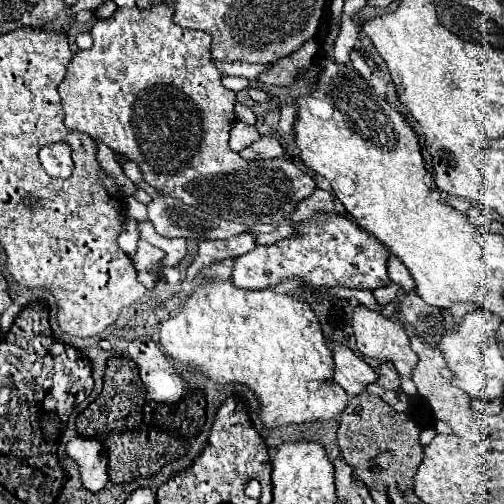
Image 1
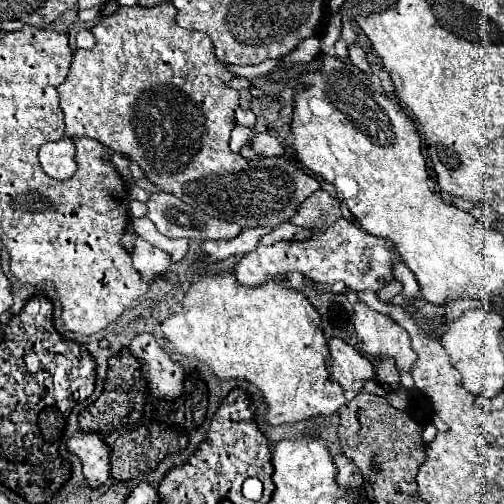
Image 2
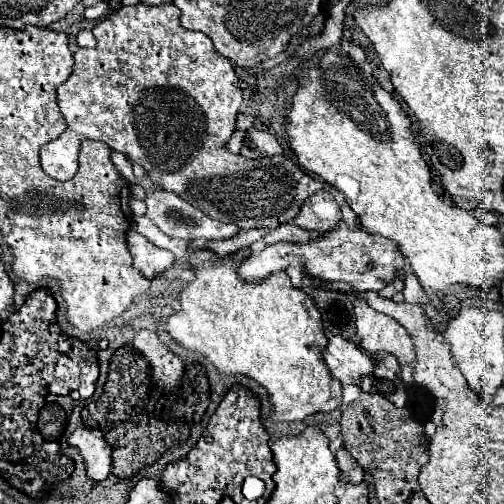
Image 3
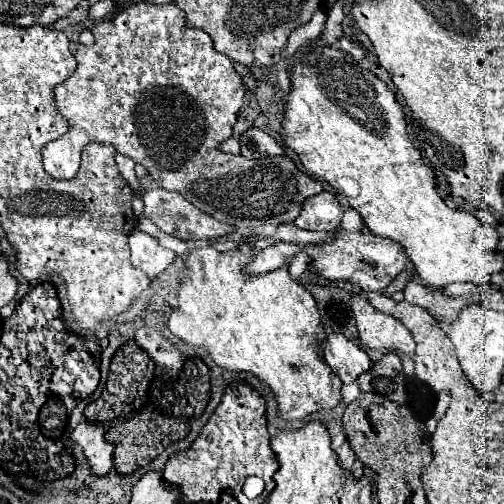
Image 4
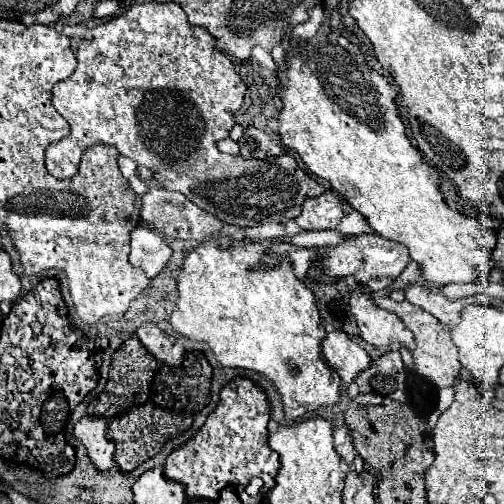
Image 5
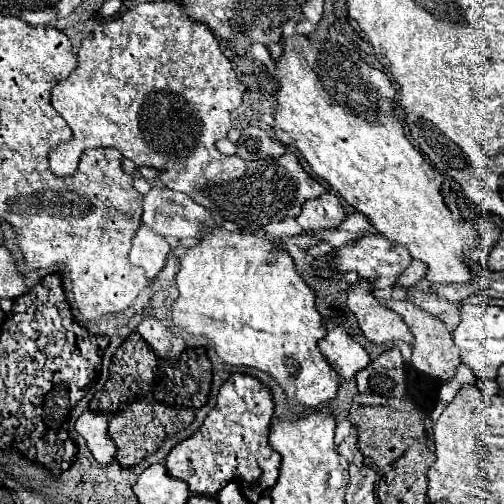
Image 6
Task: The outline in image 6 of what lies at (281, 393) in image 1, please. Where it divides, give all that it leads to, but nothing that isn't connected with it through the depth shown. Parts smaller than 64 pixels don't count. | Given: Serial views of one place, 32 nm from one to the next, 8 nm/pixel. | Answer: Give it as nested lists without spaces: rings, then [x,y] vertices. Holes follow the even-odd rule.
[[[216,228],[196,246],[186,248],[178,260],[180,270],[176,282],[180,296],[172,308],[172,324],[175,327],[193,338],[206,336],[206,345],[211,345],[226,364],[268,372],[284,390],[292,416],[300,416],[304,410],[320,404],[330,404],[336,398],[340,378],[318,350],[318,340],[326,336],[326,330],[322,326],[322,316],[314,308],[314,292],[298,276],[290,254],[276,252],[272,238],[262,232],[250,234],[248,230],[228,232]]]

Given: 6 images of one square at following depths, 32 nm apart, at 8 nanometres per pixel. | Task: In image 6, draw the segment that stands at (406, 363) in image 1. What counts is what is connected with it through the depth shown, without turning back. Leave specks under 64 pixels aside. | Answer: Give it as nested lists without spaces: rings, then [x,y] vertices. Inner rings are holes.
[[[356,282],[356,286],[348,290],[348,308],[354,312],[358,326],[368,342],[414,342],[414,336],[404,320],[396,312],[384,308],[376,296],[372,296],[372,286],[368,282]]]

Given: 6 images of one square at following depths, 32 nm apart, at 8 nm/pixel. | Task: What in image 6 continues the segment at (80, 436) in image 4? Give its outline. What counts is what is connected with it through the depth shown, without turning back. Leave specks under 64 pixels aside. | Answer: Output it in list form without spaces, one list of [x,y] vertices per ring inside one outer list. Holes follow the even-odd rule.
[[[86,410],[74,424],[76,432],[86,440],[88,450],[100,462],[100,466],[108,466],[114,460],[116,446],[108,436],[108,414]]]

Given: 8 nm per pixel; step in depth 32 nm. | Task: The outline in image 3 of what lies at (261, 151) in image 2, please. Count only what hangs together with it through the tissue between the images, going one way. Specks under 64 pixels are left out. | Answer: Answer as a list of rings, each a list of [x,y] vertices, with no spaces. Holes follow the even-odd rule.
[[[248,130],[248,138],[244,140],[242,152],[244,158],[262,158],[262,156],[276,156],[282,154],[282,146],[280,142],[270,136],[268,132],[260,132],[260,130]]]

